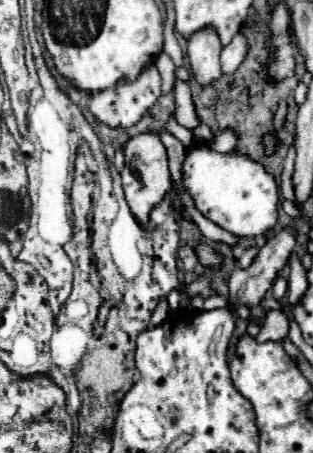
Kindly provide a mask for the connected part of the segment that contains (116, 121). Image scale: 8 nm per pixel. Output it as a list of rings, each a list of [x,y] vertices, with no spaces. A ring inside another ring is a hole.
[[[151,64],[147,70],[143,70],[143,74],[139,76],[137,82],[133,82],[133,84],[119,82],[119,86],[115,86],[115,90],[103,90],[103,92],[93,94],[89,110],[93,112],[93,116],[99,122],[107,124],[109,128],[129,128],[143,118],[143,114],[157,102],[159,96],[161,96],[161,76],[159,76],[157,68]]]

